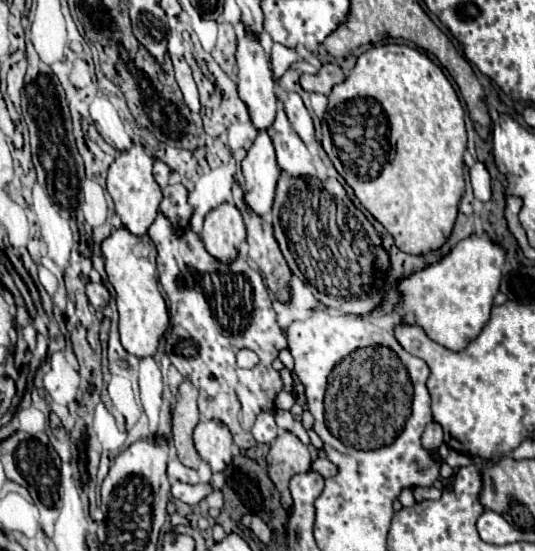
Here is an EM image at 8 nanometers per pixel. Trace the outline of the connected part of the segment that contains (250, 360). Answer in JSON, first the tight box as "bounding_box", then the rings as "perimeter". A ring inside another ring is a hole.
{"bounding_box":[238,349,258,369],"perimeter":[[[242,349],[240,353],[238,353],[238,365],[240,367],[244,367],[244,369],[250,369],[250,367],[254,367],[258,363],[258,357],[252,353],[252,351],[248,351],[248,349]]]}

